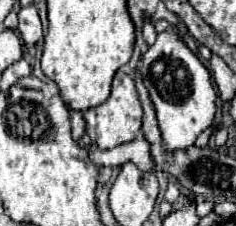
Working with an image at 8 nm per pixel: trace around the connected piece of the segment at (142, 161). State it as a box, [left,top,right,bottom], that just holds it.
[85,139,153,171]

